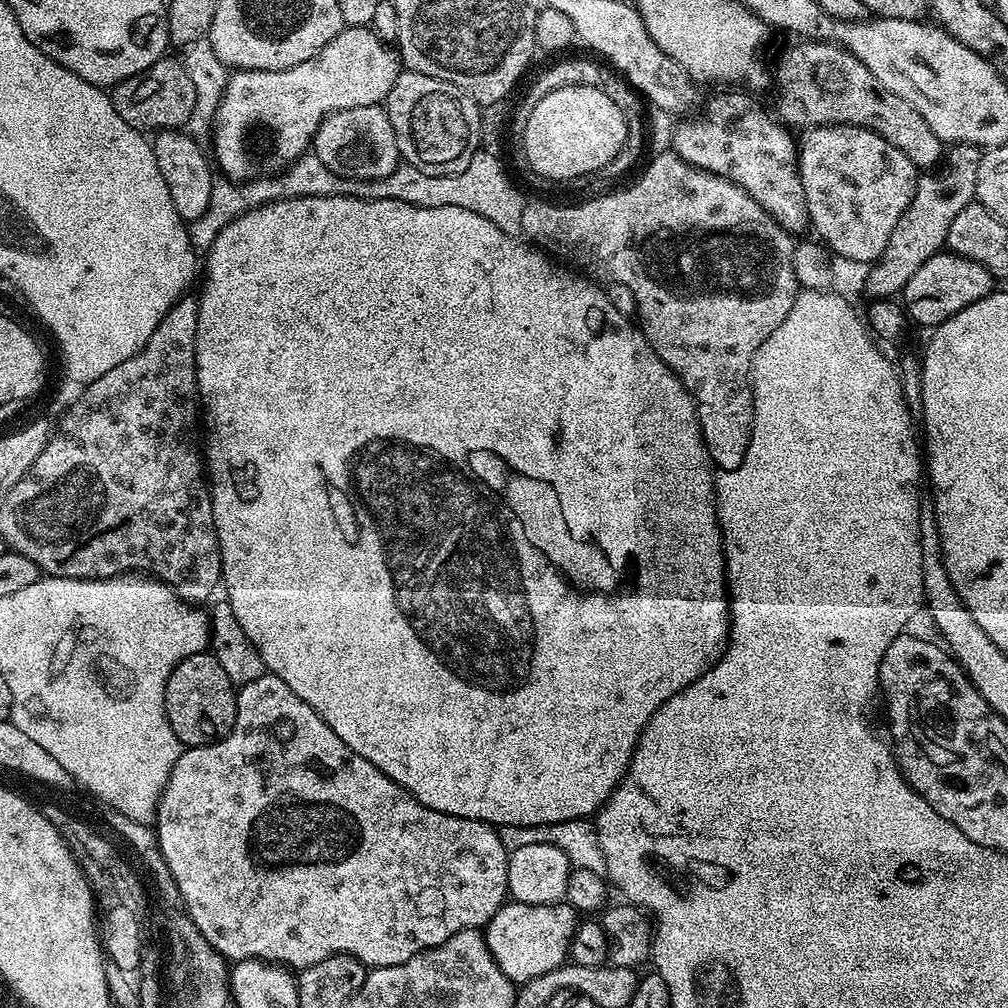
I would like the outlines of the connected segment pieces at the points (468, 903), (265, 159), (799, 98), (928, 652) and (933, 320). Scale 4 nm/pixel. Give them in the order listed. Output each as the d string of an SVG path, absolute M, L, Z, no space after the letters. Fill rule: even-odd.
M271 674L239 685L236 693L236 721L227 736L214 744L181 751L156 805L154 829L175 891L188 916L197 924L210 946L228 962L266 960L299 970L322 962L327 956L344 952L361 960L369 969L394 966L414 958L414 954L426 948L446 942L446 938L462 930L483 929L509 895L510 853L502 846L500 833L493 825L485 824L482 820L442 814L415 800L406 789L398 786L398 782L350 750L350 746L346 746L346 742L342 742L342 738L338 738L338 734L326 726L324 719L309 704L302 702L302 698L298 698L298 694L294 694L286 682L282 682L282 678Z
M345 27L343 32L339 32L336 37L322 50L318 50L309 60L302 62L298 66L290 66L286 70L277 72L263 72L262 70L236 70L231 73L232 77L227 77L220 93L220 105L216 108L216 118L214 121L214 132L216 128L216 160L220 163L220 168L225 177L232 182L252 181L263 177L265 174L276 174L281 170L287 169L289 165L295 163L300 156L309 151L312 138L316 135L318 126L328 116L329 112L341 112L354 106L377 106L383 105L387 101L390 90L394 82L399 78L402 71L402 61L398 55L397 49L391 43L385 42L376 35L371 27Z
M823 39L798 43L802 44L781 54L776 68L774 64L774 112L785 125L793 129L814 129L830 124L859 124L898 146L898 150L921 169L931 169L928 168L931 164L945 159L946 144L930 130L929 123L909 102L886 90L855 54L836 42Z
M901 634L898 642L888 647L880 663L880 686L886 686L882 694L890 694L890 703L886 705L887 719L890 722L936 722L938 724L944 718L940 710L940 700L952 700L954 692L952 692L952 676L948 678L942 672L944 664L938 668L936 662L938 660L950 662L953 657L939 643L931 644L920 636L908 635ZM910 696L916 698L922 696L924 702L910 708L908 706Z
M941 250L914 270L914 278L910 278L902 289L902 303L915 323L917 320L920 324L939 326L966 306L986 298L993 290L994 277L978 262L958 256L955 252Z

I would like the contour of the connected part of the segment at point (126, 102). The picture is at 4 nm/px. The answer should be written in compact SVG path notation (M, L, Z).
M161 58L155 60L146 71L140 72L137 76L126 78L122 83L115 85L111 89L110 95L114 110L118 110L122 122L126 122L139 132L155 134L161 130L180 130L192 119L192 111L194 110L194 102L196 101L194 82L190 82L188 69L181 61L179 64L176 60L168 59Z

